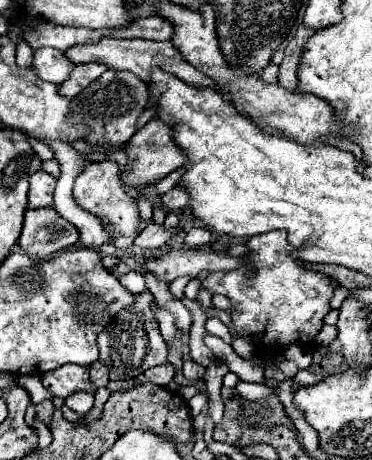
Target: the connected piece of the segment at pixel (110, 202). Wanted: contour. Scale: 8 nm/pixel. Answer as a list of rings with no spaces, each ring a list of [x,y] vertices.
[[[112,161],[90,163],[76,177],[74,199],[82,209],[90,211],[92,215],[96,215],[100,219],[100,223],[104,225],[110,241],[116,241],[118,237],[130,237],[130,239],[138,237],[138,229],[140,229],[144,219],[140,217],[140,211],[138,211],[134,197],[128,195],[128,189],[120,179],[120,167],[116,163],[112,163]]]

